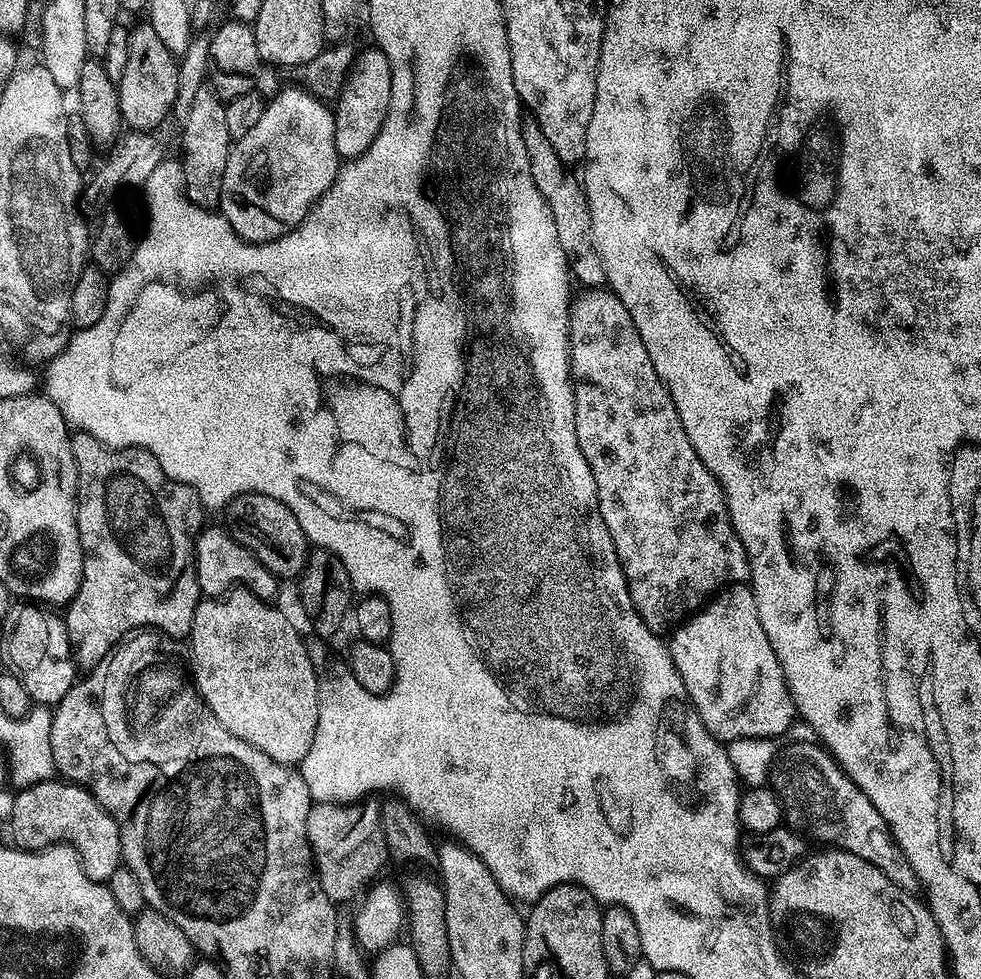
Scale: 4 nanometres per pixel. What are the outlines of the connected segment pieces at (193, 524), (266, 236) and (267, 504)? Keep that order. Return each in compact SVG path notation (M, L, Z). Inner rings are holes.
M79 430L73 431L71 438L72 453L76 463L76 529L80 539L80 548L84 552L84 565L82 566L80 588L76 592L76 597L68 601L66 605L66 611L68 611L66 623L68 625L68 638L72 642L77 665L81 669L91 670L98 666L98 662L102 662L102 658L108 656L114 646L119 645L125 637L137 630L155 630L165 637L187 637L191 633L194 610L202 599L194 567L194 537L201 531L202 525L205 523L203 520L206 509L195 490L182 482L170 479L162 470L162 466L158 466L158 458L154 458L154 454L150 454L144 448L110 448L107 444L101 444L89 432Z
M303 87L284 88L273 100L269 99L267 103L265 103L264 113L262 114L262 118L258 118L257 124L255 124L246 135L239 137L239 139L233 143L232 153L226 162L226 174L222 178L222 190L220 191L218 211L220 215L226 217L230 222L230 226L243 240L248 240L251 244L264 244L268 240L282 238L288 232L295 230L296 227L310 215L313 206L323 198L326 194L326 190L330 190L330 186L335 182L336 175L340 173L342 167L340 155L334 146L334 118L332 114L333 109L329 107L325 101L312 95L310 91L305 90Z
M247 492L236 496L226 509L228 521L226 527L237 542L246 546L281 581L295 581L303 572L308 554L310 541L308 535L298 526L298 518L290 514L290 510L278 498L270 498L266 494Z

